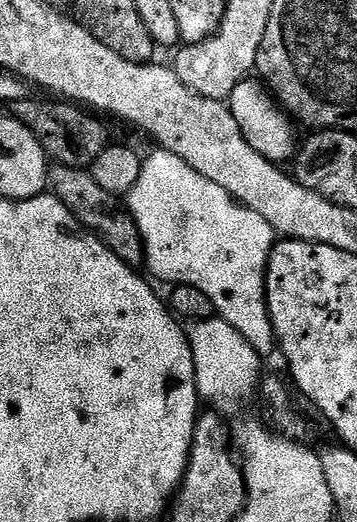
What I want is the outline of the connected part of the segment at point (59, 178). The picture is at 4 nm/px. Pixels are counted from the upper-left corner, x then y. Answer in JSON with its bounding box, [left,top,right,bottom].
[49,163,145,269]

